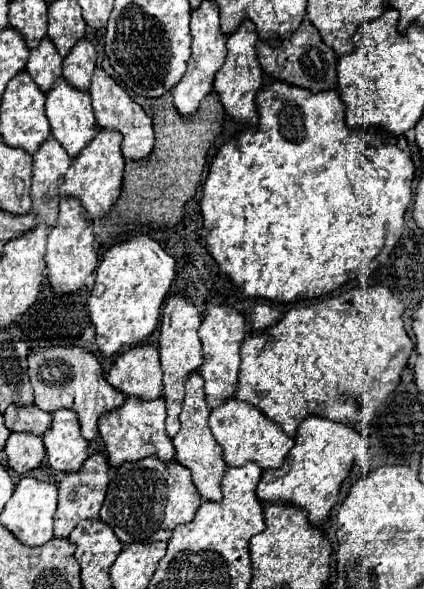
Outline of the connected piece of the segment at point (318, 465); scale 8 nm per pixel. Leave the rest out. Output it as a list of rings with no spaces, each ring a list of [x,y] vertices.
[[[309,416],[299,424],[295,446],[289,450],[285,464],[277,470],[263,472],[257,486],[257,498],[261,504],[293,504],[307,512],[307,518],[315,528],[321,528],[339,500],[341,482],[365,450],[367,442],[353,426]]]

